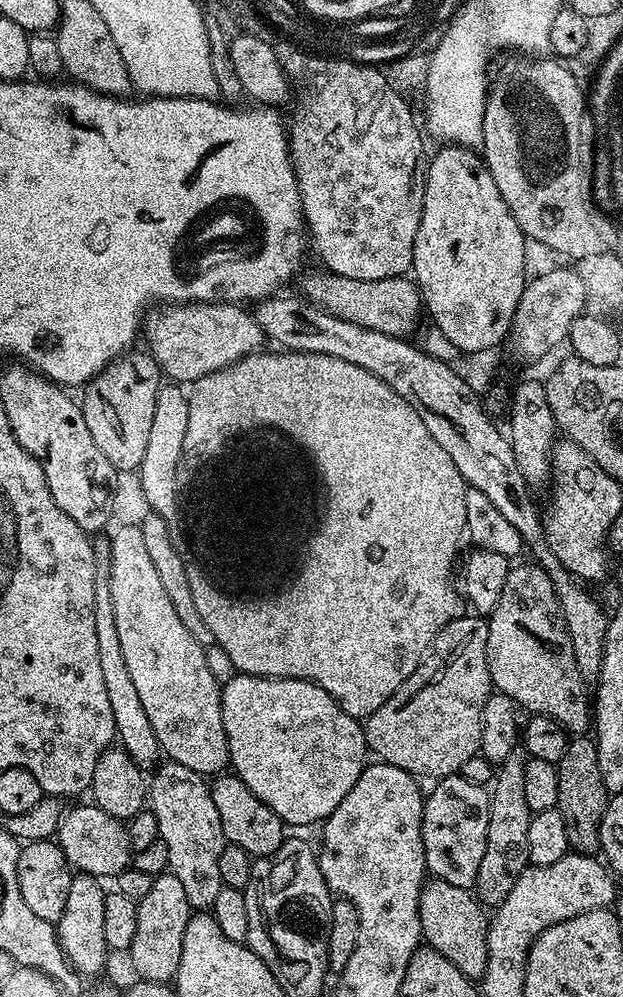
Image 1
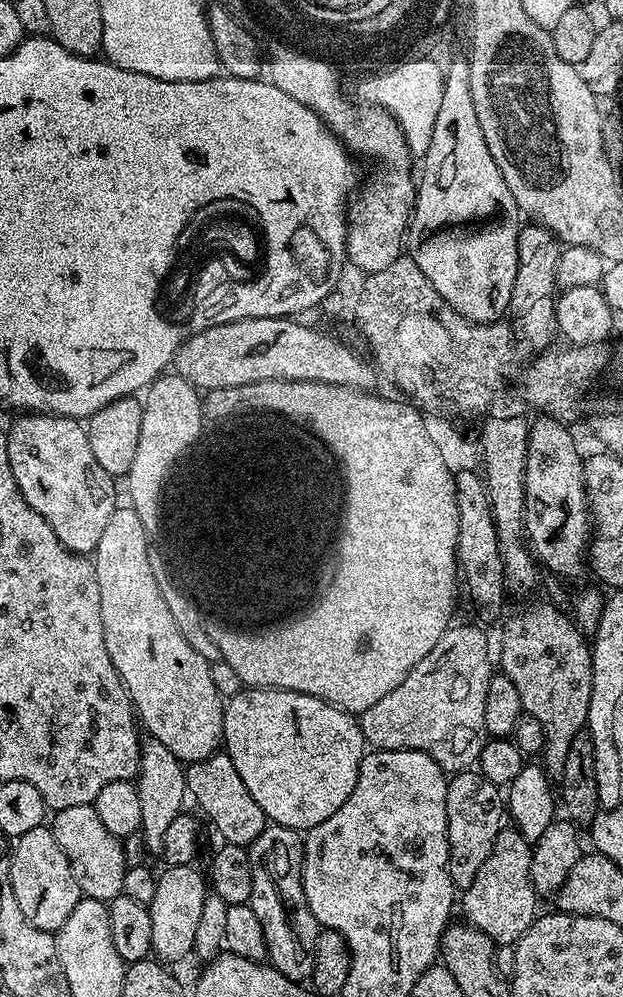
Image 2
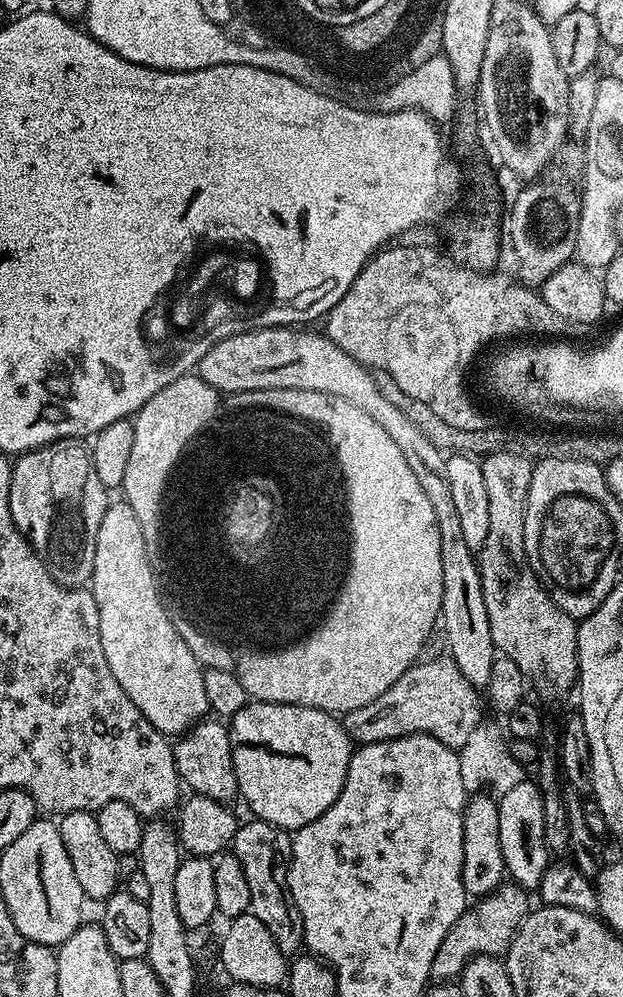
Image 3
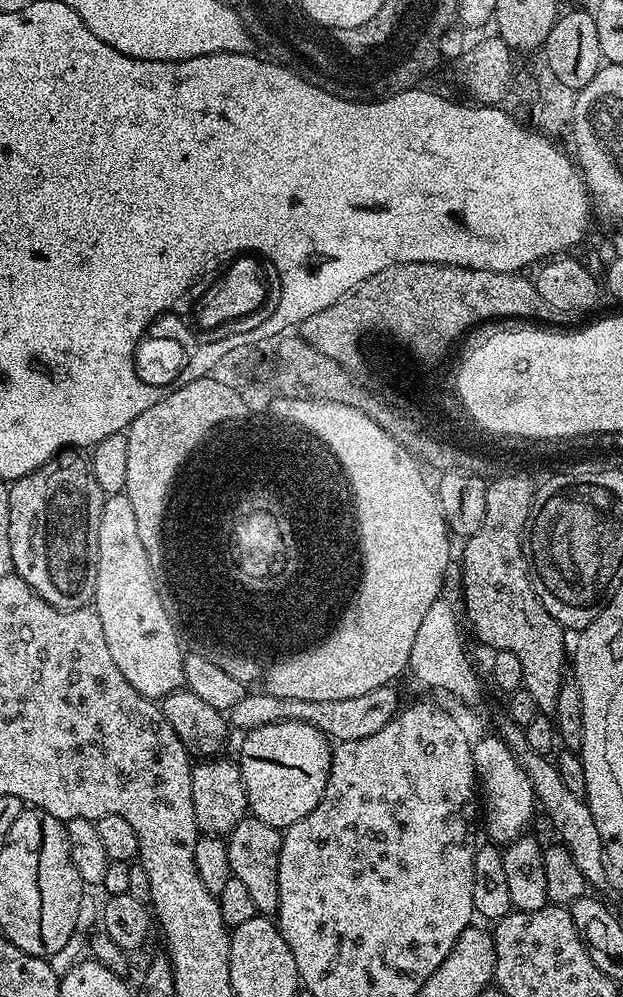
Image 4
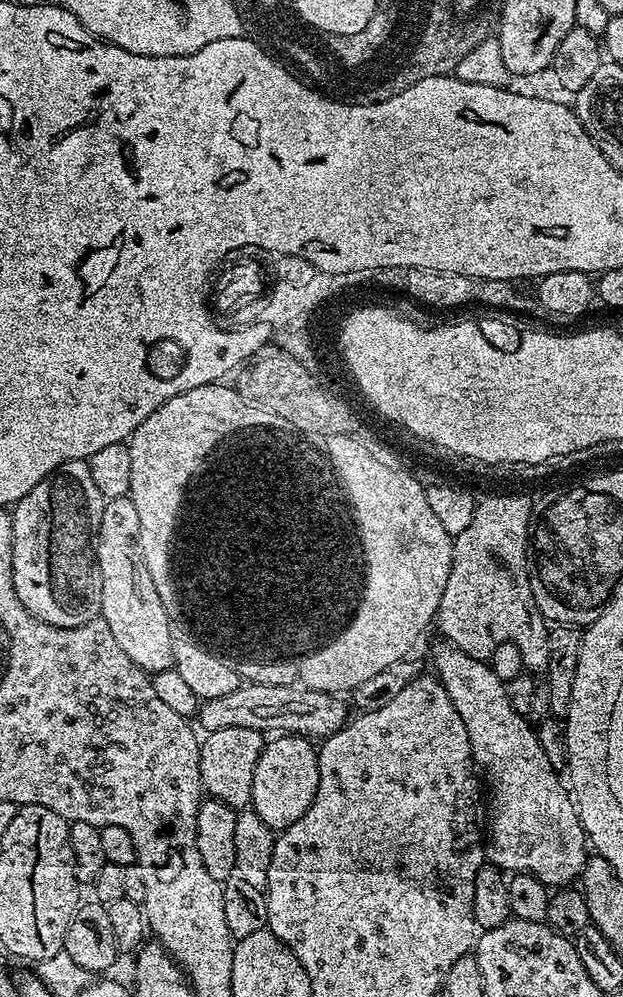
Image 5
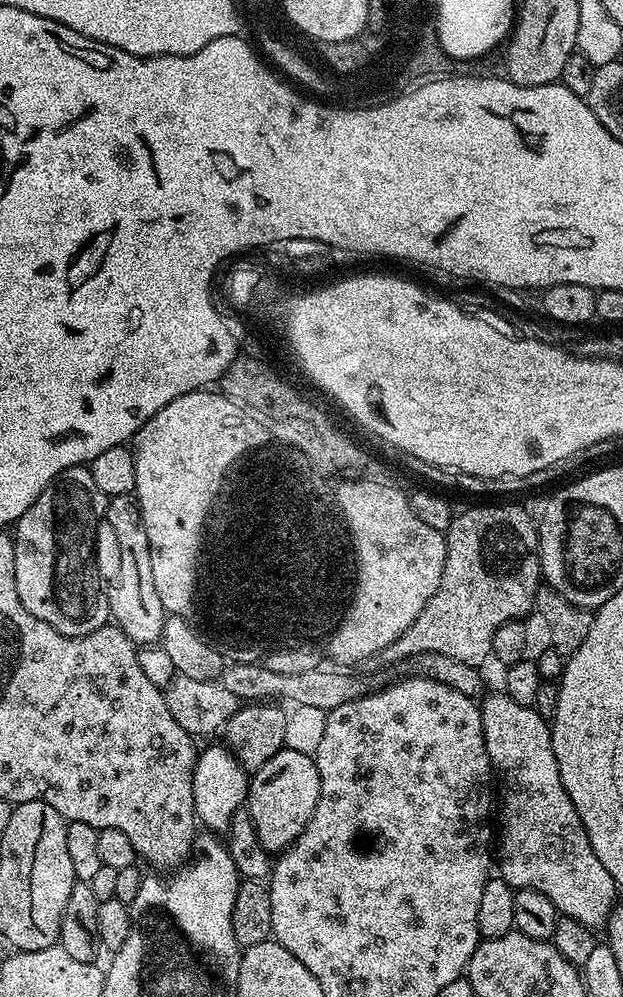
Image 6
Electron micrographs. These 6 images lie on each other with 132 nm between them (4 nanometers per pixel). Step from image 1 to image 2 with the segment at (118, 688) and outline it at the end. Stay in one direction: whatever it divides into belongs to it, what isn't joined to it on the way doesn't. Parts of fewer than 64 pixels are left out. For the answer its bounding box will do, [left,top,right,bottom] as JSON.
[134,738,189,853]

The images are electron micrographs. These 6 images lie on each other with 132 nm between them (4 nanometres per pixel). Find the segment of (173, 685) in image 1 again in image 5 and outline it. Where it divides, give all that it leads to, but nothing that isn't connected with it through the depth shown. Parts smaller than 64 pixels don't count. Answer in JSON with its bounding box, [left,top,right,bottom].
[96,496,174,668]

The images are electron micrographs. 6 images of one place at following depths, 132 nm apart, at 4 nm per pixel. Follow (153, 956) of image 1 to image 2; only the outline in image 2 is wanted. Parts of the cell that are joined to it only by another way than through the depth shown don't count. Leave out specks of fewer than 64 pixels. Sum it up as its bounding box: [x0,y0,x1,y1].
[148,864,210,961]

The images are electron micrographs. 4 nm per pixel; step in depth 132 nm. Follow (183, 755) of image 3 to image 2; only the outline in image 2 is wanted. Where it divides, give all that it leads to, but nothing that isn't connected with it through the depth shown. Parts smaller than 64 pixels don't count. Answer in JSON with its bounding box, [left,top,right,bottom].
[185,752,267,847]

